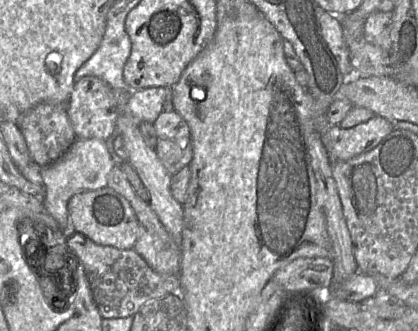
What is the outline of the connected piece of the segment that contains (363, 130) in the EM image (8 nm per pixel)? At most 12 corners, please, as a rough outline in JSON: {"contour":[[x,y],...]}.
{"contour":[[374,114],[352,128],[329,126],[320,137],[330,160],[373,149],[393,129]]}

